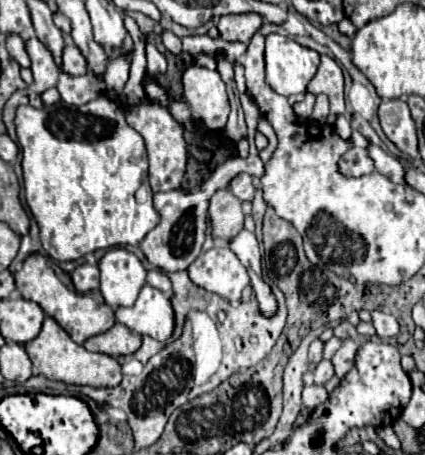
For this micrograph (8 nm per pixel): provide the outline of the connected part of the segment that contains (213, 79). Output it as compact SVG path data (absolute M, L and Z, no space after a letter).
M189 66L183 72L183 98L197 118L227 118L229 100L219 72L201 66Z

